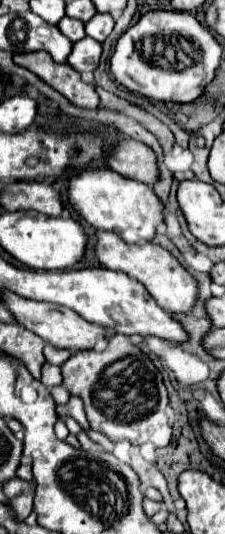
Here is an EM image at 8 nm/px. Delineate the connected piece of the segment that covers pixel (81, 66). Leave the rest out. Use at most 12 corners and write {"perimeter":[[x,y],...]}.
{"perimeter":[[85,36],[73,44],[67,62],[77,72],[93,72],[101,44]]}

